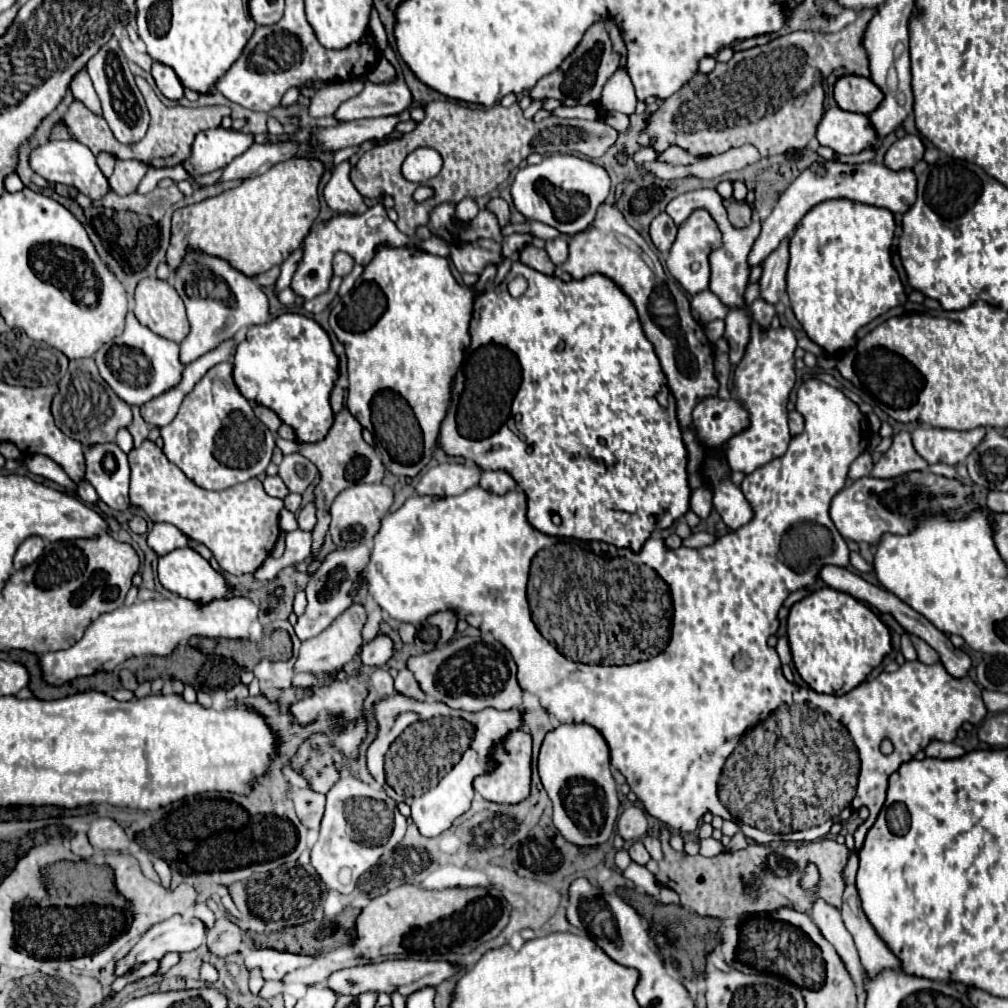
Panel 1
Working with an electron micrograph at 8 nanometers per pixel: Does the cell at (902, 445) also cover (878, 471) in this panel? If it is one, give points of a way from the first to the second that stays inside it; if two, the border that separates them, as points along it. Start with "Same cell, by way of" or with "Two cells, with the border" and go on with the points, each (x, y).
Same cell, by way of (897, 469)

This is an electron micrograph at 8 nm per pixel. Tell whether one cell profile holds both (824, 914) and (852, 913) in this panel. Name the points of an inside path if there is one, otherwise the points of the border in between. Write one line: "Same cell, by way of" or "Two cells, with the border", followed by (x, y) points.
Two cells, with the border (840, 908), (843, 923), (847, 931), (853, 936), (864, 972)

